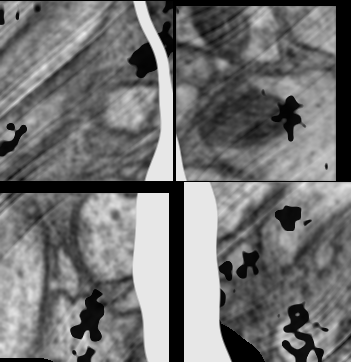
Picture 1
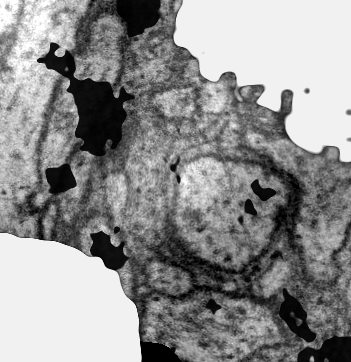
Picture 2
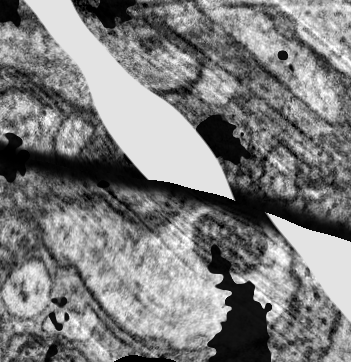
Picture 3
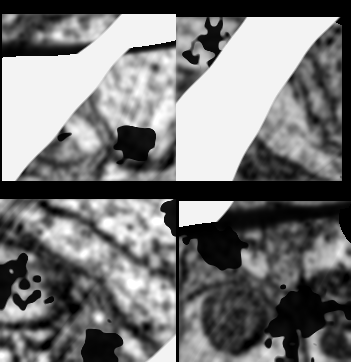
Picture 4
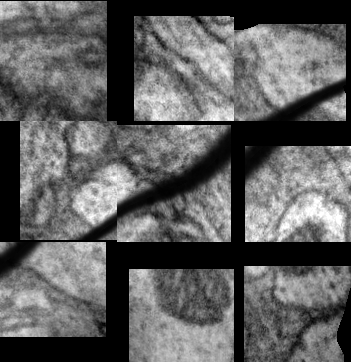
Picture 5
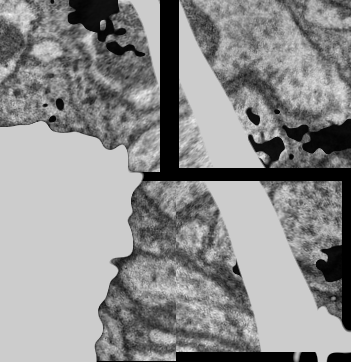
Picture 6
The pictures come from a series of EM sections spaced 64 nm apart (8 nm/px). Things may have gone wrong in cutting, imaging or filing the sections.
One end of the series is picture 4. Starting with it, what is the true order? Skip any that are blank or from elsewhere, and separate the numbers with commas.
4, 1, 2, 3, 6, 5

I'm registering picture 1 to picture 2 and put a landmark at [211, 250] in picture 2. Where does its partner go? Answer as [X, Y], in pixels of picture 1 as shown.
[90, 263]

